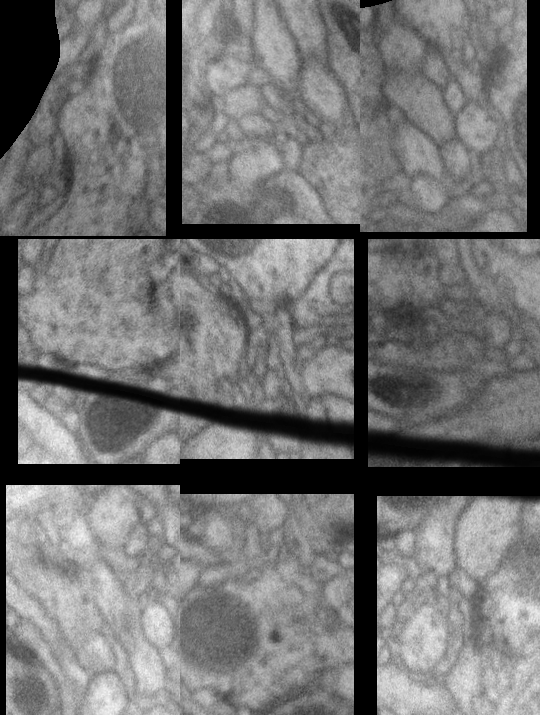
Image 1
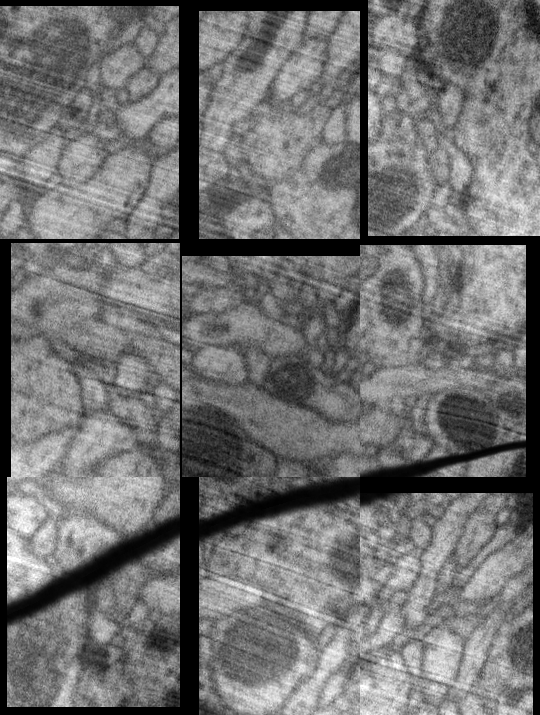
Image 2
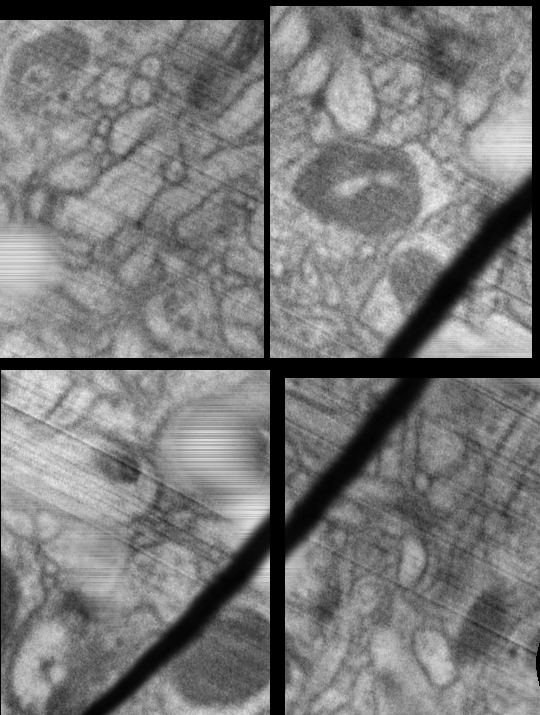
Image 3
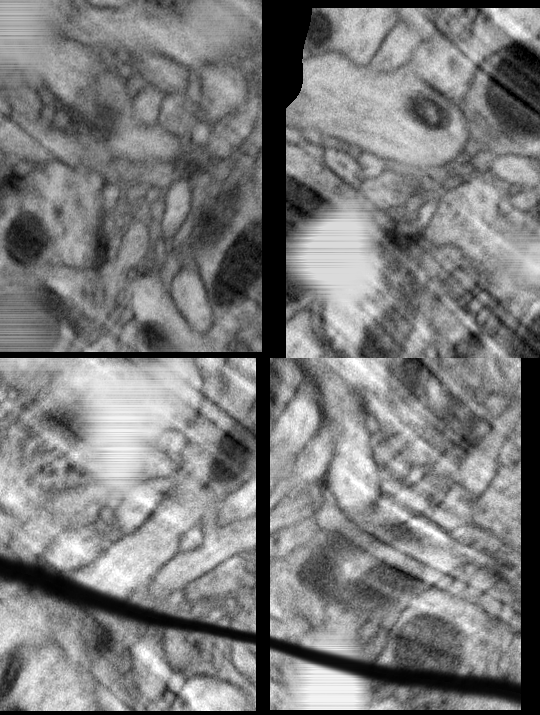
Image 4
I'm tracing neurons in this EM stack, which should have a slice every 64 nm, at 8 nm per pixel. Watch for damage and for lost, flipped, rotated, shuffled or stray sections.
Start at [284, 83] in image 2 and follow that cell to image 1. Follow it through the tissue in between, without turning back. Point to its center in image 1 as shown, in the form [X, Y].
[323, 93]

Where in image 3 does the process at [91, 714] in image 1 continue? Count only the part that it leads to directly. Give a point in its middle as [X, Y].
[431, 649]

